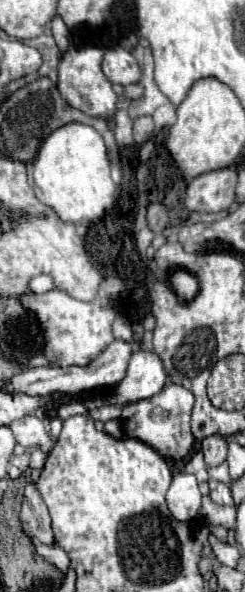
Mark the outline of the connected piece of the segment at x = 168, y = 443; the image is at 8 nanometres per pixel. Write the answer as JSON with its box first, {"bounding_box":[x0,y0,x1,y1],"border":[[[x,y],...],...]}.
{"bounding_box":[122,385,194,459],"border":[[[182,385],[164,387],[158,395],[126,405],[122,409],[122,430],[127,437],[144,441],[154,447],[166,459],[184,459],[194,443],[194,435],[190,431],[190,413],[194,405],[194,395]]]}

